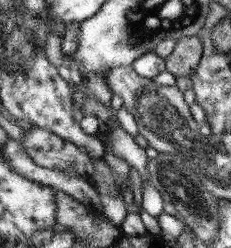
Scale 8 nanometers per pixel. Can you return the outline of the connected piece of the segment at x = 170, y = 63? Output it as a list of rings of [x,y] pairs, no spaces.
[[[197,35],[179,38],[172,53],[165,58],[166,70],[175,78],[191,77],[201,60],[202,51],[202,40]]]

